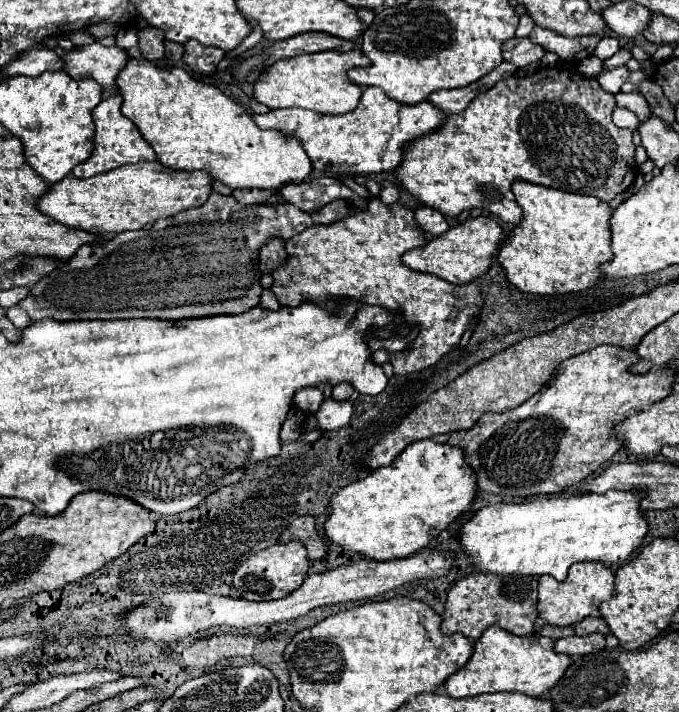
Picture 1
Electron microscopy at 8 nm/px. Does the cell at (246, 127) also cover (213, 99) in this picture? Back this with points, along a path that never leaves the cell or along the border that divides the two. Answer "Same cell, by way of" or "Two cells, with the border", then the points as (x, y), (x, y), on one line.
Same cell, by way of (237, 124)

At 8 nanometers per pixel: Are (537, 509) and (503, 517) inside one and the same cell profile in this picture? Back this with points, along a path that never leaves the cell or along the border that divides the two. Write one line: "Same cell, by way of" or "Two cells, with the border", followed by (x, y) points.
Same cell, by way of (520, 517)

